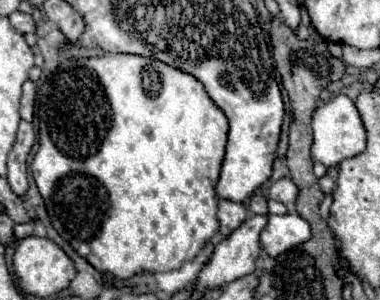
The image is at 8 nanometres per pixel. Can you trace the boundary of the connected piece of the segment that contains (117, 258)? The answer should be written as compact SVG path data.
M104 54L104 56L98 56L98 58L70 58L70 60L62 60L58 64L58 68L46 78L46 82L40 86L38 90L38 118L40 118L40 148L34 156L34 162L32 162L32 176L38 184L38 190L46 202L46 210L50 214L50 220L52 220L52 226L56 228L56 232L72 244L72 248L82 256L86 258L94 268L98 268L100 272L108 272L112 274L114 278L130 278L142 270L148 270L148 272L168 272L168 270L176 270L180 268L186 260L192 260L198 250L212 238L216 236L218 232L218 218L216 218L216 212L218 212L218 198L214 194L214 188L218 184L218 174L220 174L220 168L222 168L222 158L226 154L226 130L230 128L228 122L226 122L226 114L222 114L222 110L218 106L214 106L214 100L206 94L202 82L198 82L198 78L194 78L192 74L180 70L180 68L172 68L156 58L150 58L150 56L136 56L136 54Z

